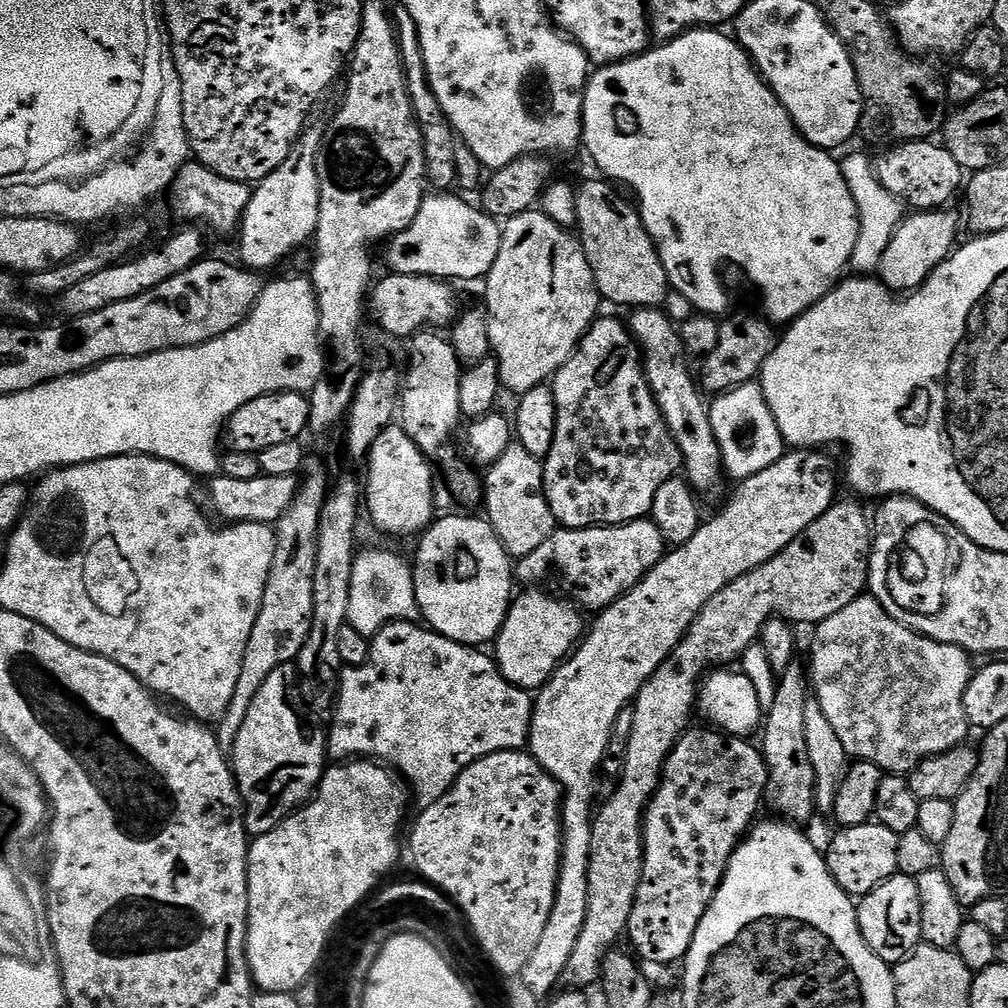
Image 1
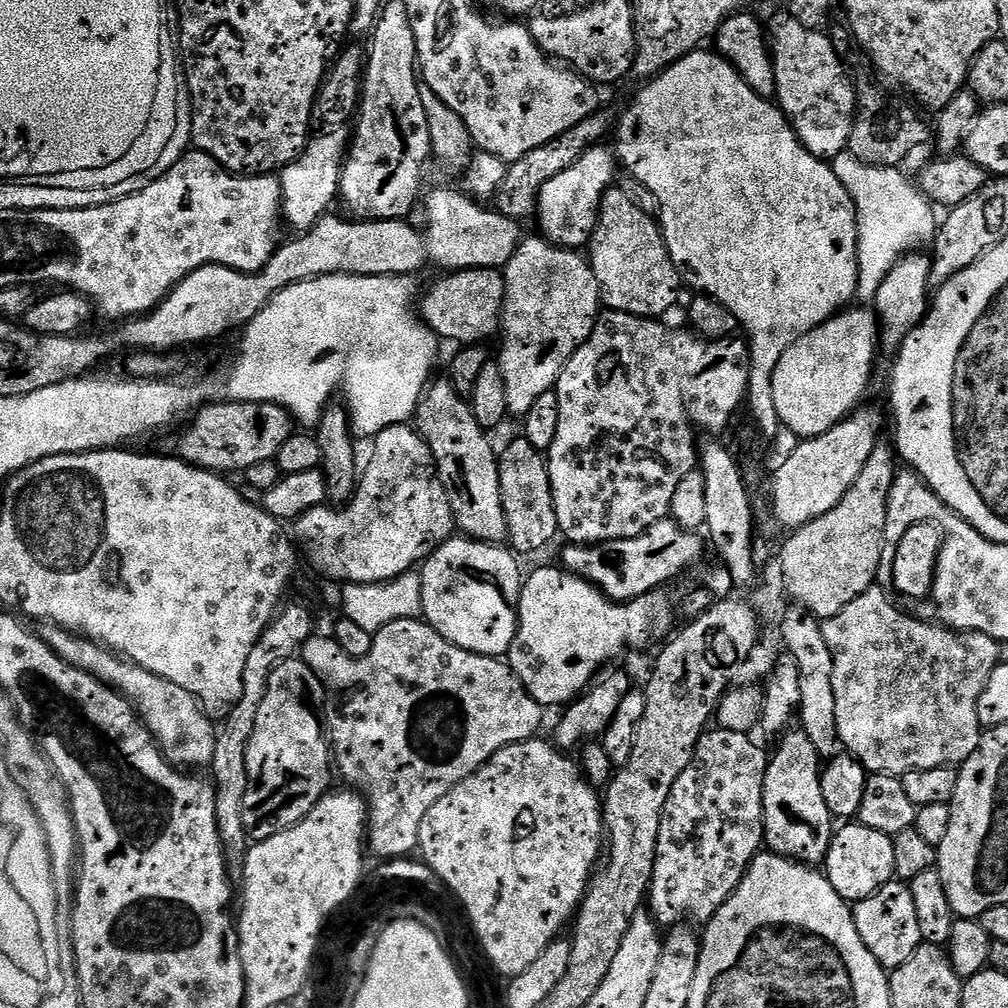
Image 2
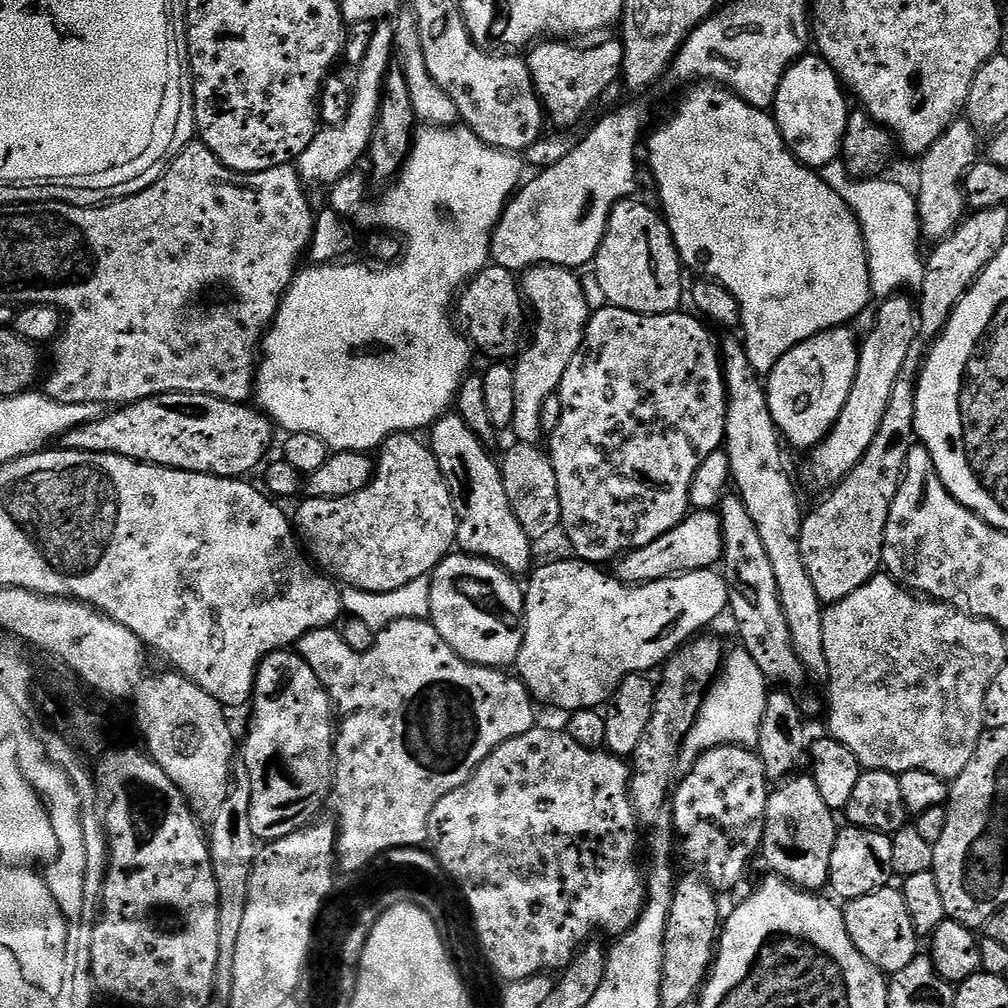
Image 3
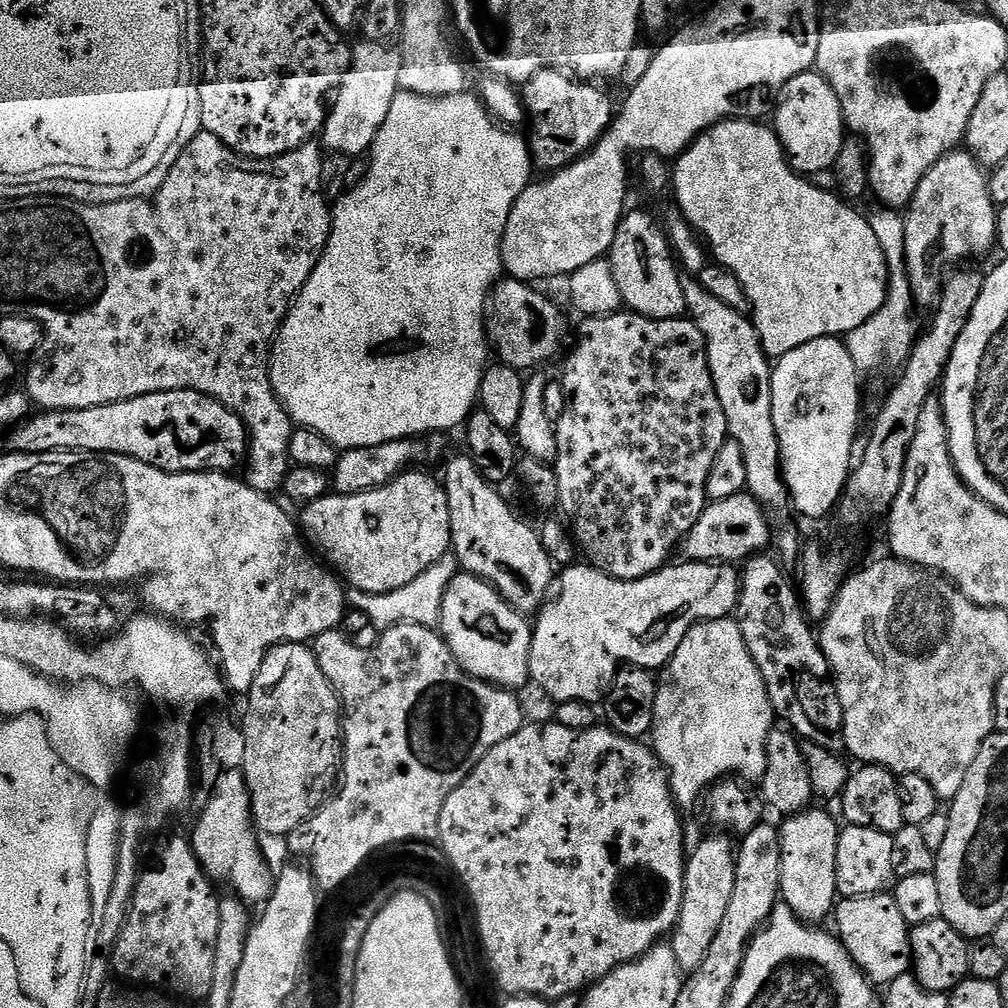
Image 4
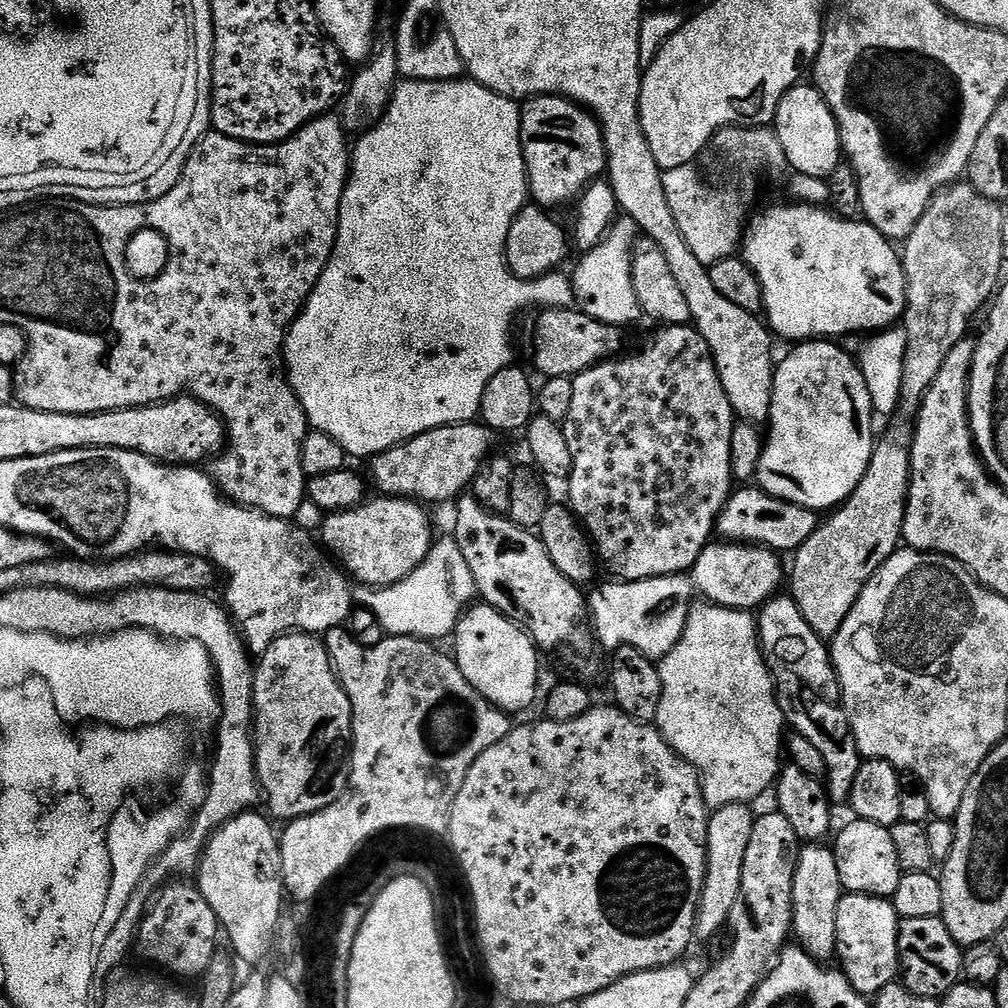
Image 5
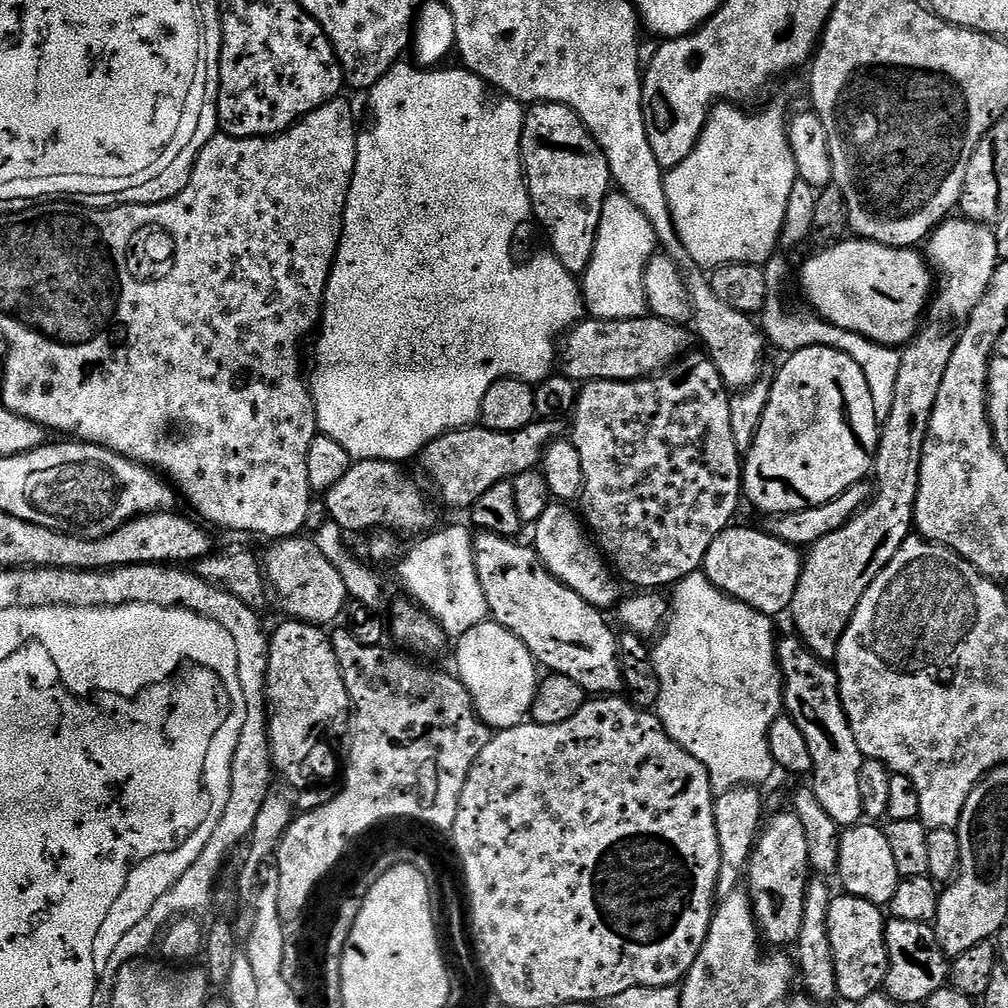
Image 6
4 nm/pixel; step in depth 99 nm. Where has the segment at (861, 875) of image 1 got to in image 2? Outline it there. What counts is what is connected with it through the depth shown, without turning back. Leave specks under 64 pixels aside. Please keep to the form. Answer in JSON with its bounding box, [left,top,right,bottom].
[824,822,895,904]

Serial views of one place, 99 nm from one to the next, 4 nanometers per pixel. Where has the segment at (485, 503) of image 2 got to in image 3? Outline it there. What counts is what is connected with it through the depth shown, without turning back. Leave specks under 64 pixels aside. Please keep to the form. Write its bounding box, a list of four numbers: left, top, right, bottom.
[430,414,534,577]

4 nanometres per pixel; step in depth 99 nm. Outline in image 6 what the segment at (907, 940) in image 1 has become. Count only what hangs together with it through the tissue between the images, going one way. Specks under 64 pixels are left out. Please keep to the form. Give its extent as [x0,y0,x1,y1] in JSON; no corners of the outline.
[828,894,888,1006]

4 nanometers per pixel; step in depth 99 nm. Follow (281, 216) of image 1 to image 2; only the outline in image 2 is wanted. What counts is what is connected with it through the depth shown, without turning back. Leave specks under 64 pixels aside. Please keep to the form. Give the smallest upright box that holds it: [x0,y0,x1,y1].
[278,130,350,233]

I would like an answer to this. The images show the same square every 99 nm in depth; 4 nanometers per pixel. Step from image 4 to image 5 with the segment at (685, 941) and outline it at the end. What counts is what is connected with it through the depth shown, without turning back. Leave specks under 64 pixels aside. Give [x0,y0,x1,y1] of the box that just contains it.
[695,803,756,940]

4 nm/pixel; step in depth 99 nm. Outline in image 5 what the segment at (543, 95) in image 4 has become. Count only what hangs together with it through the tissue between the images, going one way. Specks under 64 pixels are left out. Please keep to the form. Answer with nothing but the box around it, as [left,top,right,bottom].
[520,96,608,210]

